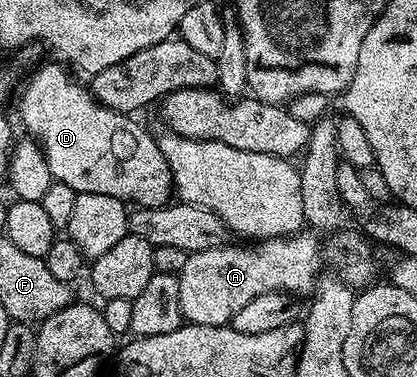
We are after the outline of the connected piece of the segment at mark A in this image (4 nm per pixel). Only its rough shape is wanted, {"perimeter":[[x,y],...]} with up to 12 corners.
{"perimeter":[[312,231],[190,252],[188,323],[228,325],[255,294],[319,283]]}

